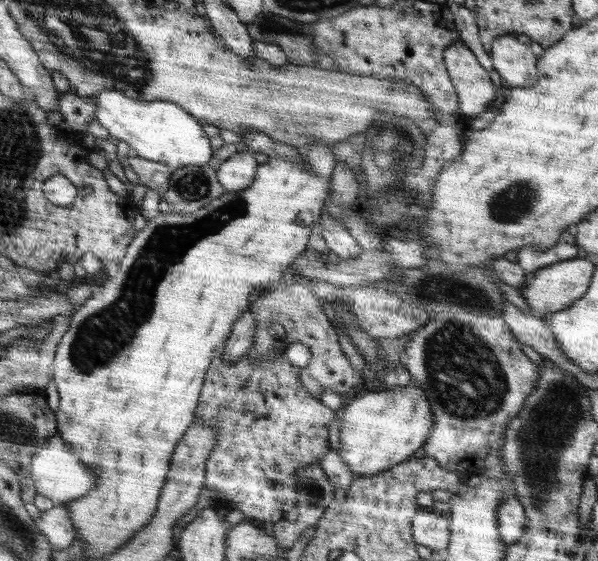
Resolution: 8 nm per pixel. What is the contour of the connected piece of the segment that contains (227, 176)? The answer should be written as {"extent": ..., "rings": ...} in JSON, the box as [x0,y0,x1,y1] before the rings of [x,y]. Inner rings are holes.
{"extent":[217,150,260,193],"rings":[[[244,150],[233,153],[217,169],[217,180],[228,193],[238,193],[253,185],[260,164],[254,159],[255,152]]]}

